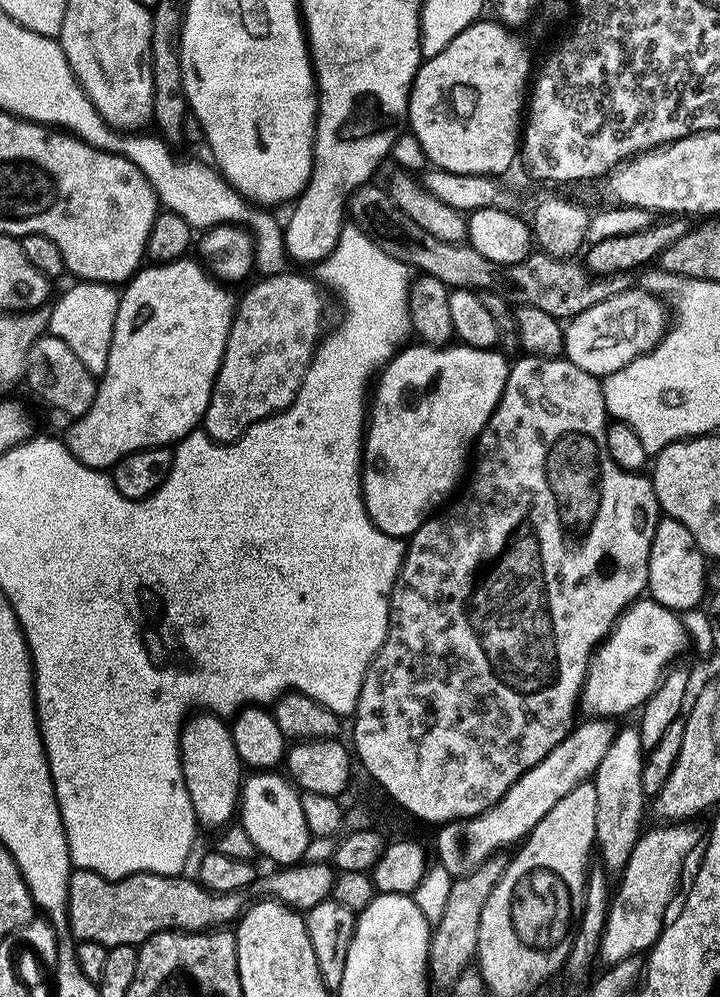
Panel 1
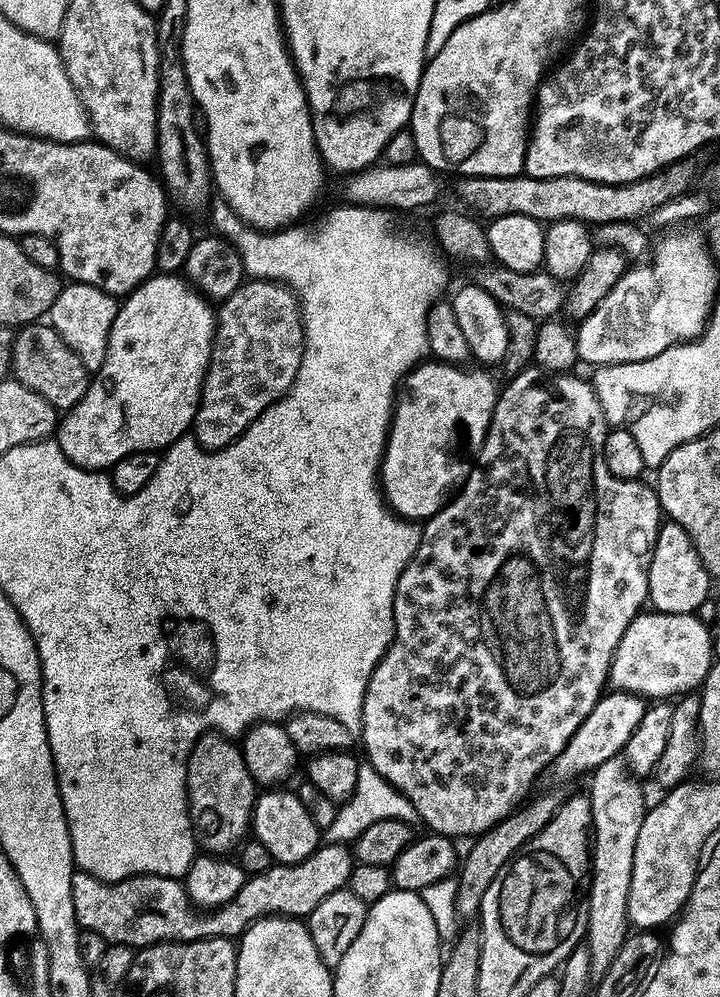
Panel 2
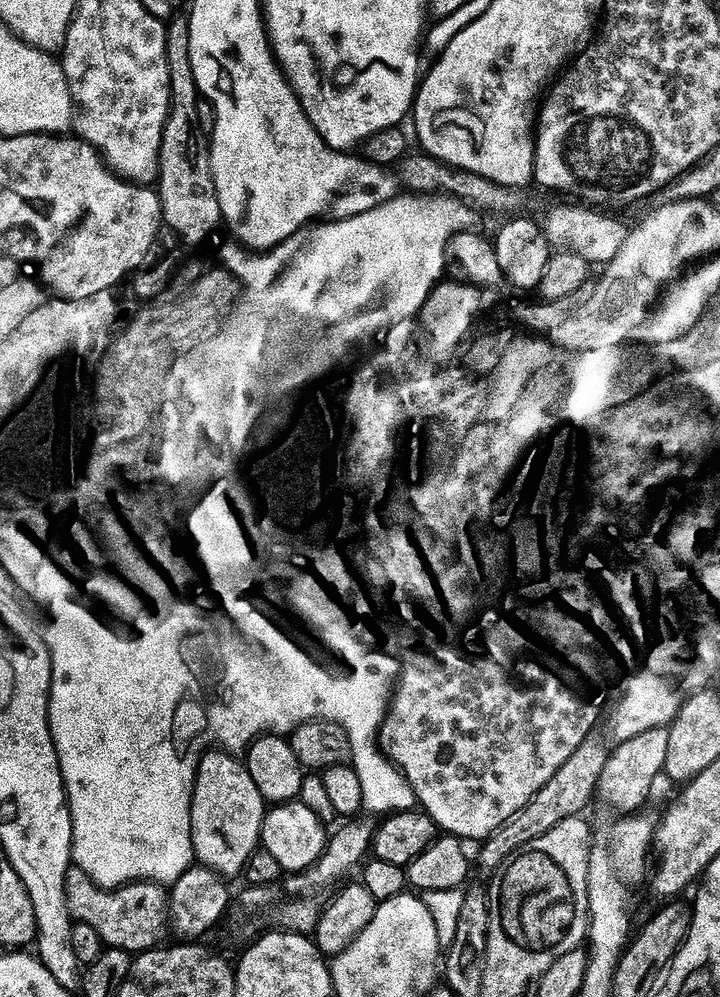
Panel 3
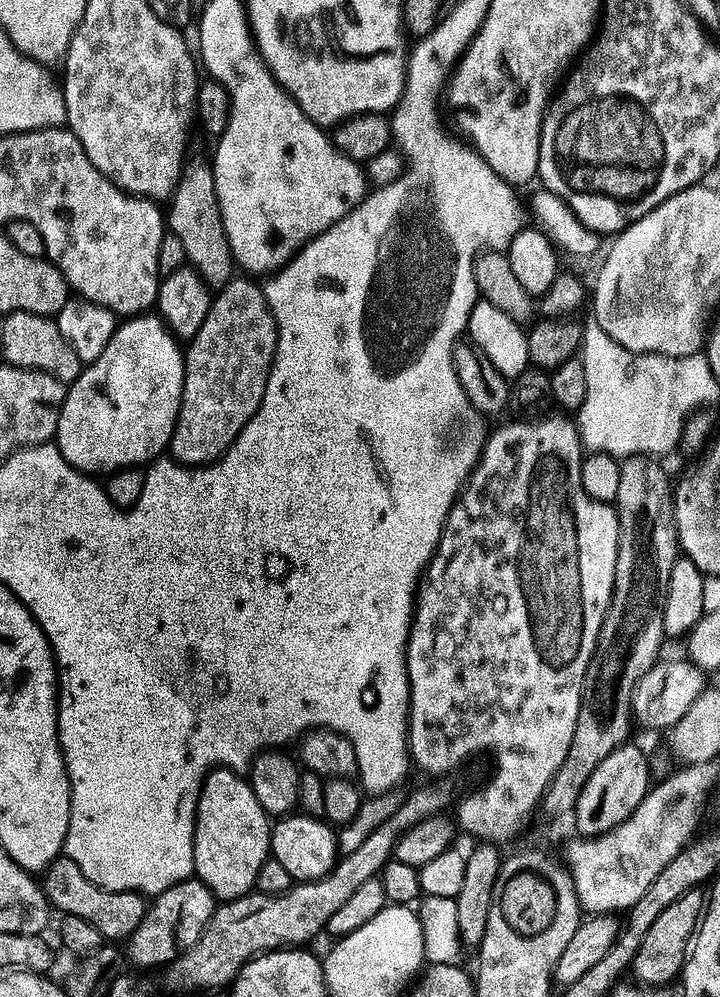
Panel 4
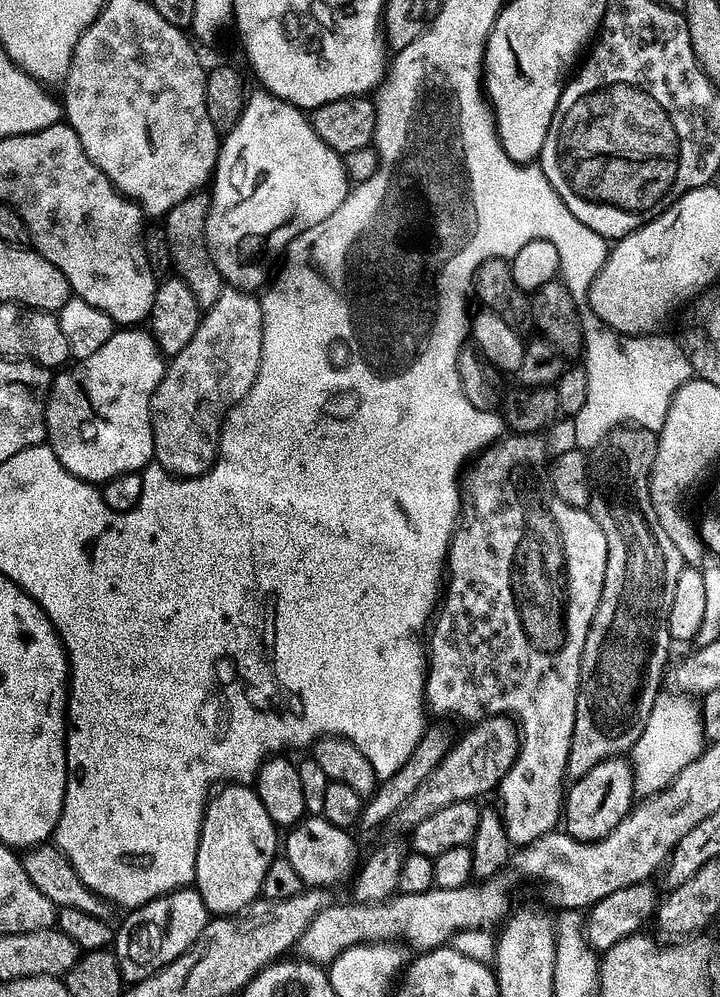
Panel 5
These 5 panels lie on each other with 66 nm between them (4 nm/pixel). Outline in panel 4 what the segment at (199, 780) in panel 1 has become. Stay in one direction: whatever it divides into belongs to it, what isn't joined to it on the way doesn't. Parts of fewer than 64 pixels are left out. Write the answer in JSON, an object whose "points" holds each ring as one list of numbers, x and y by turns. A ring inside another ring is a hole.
{"points":[[215,767,204,780,196,811,195,875,216,897,229,902,242,899,257,887,259,871,272,856,274,824,258,802,251,783,230,768]]}

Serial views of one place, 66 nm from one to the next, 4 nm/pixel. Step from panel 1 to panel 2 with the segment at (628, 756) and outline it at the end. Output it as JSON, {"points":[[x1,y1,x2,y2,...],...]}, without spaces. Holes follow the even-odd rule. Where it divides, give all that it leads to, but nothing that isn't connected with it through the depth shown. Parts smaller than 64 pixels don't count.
{"points":[[623,759,606,762,606,766,591,773,592,832,594,851,590,856,590,911,588,934,592,950,592,975,601,978,607,974,616,955,630,936,628,899,630,882,634,874,634,850,638,846,638,834,642,834,642,822,646,815,641,781,628,771]]}

